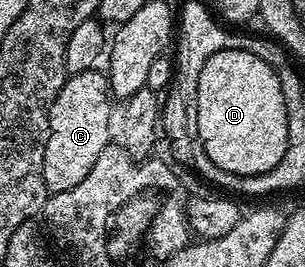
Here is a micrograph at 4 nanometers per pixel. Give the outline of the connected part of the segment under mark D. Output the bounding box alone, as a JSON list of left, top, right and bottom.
[198,49,287,175]

